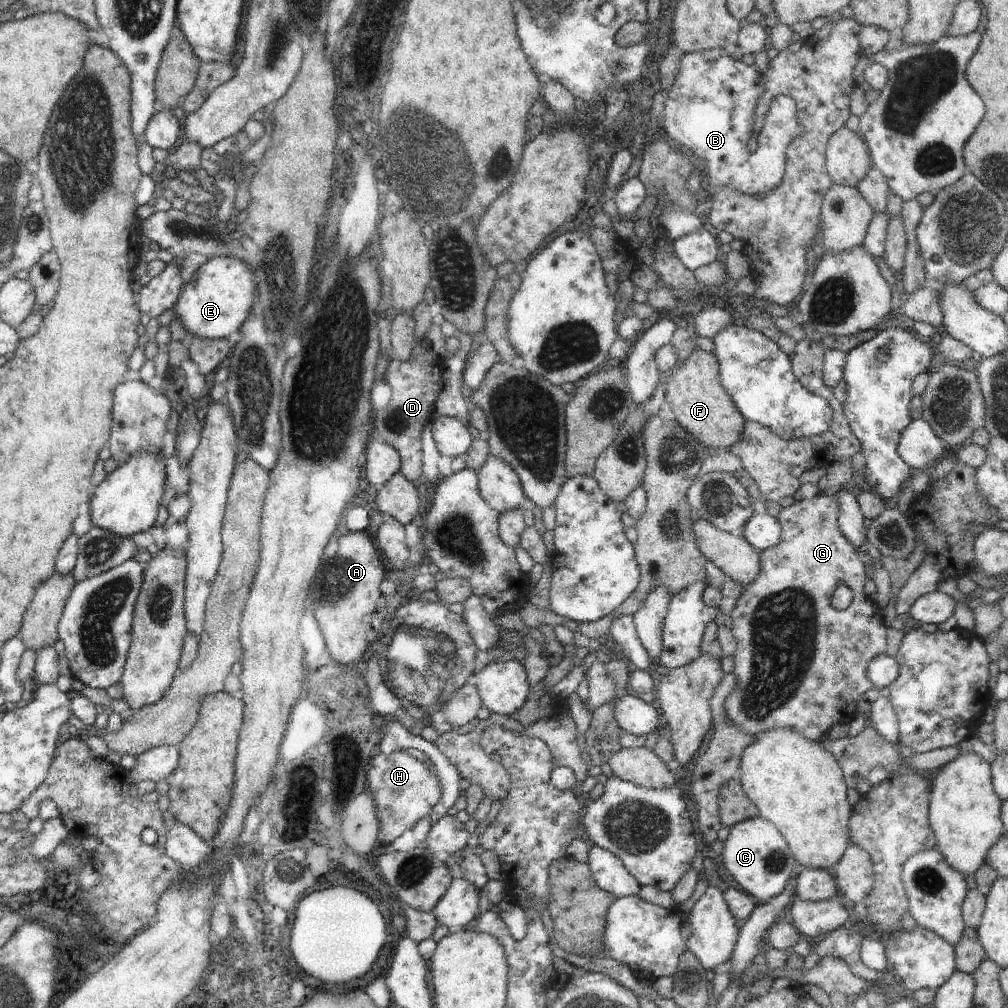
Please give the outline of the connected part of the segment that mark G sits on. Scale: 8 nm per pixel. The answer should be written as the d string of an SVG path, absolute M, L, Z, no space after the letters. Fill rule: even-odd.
M819 493L810 499L796 501L791 506L782 507L777 516L781 526L781 539L776 546L771 546L759 553L760 572L756 578L743 588L742 594L738 597L733 611L729 614L732 618L731 635L735 638L736 650L733 656L734 676L736 677L736 686L731 693L722 702L728 720L742 732L749 735L758 735L763 731L772 729L789 728L799 732L807 739L816 741L828 735L828 730L836 722L849 723L856 718L856 704L861 700L862 694L867 690L876 688L874 683L868 678L867 668L873 658L884 655L887 651L887 626L880 614L880 609L876 607L874 600L864 593L864 583L869 577L866 570L866 564L862 562L861 557L854 547L842 536L840 532L837 516L839 515L838 493ZM845 584L854 592L854 598L846 609L835 609L830 605L830 599L834 590Z

